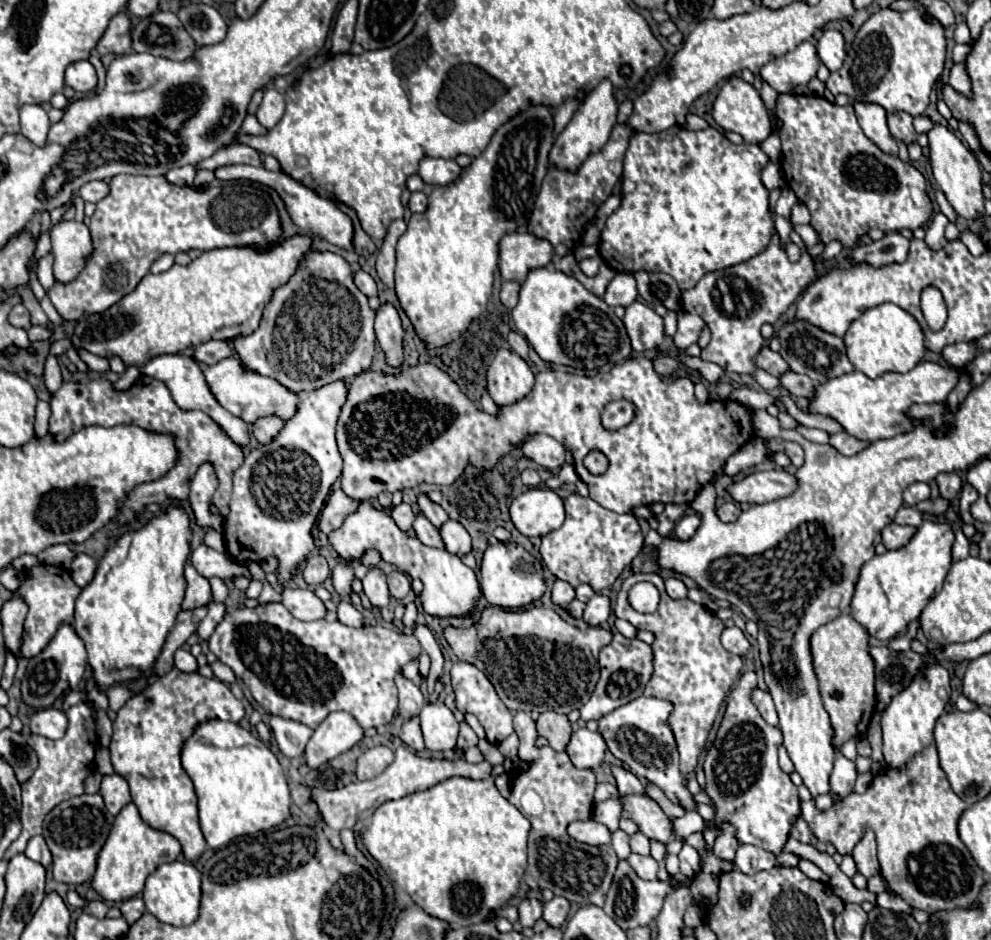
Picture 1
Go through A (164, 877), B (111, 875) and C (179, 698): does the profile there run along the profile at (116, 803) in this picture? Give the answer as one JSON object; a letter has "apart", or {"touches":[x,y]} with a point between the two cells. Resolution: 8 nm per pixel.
{"A":"apart","B":{"touches":[121,808]},"C":{"touches":[127,783]}}

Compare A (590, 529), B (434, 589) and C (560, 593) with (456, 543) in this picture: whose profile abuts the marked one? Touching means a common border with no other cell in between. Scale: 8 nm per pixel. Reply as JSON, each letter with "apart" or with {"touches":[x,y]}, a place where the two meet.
{"A":"apart","B":{"touches":[452,553]},"C":"apart"}

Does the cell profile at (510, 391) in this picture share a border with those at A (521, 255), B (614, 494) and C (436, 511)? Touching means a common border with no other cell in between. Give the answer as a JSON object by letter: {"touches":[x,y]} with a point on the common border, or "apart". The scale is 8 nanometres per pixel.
{"A":"apart","B":{"touches":[522,397]},"C":"apart"}

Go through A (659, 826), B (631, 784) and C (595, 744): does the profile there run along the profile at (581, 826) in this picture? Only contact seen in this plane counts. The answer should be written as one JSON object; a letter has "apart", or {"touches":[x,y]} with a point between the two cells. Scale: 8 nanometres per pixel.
{"A":"apart","B":"apart","C":"apart"}

